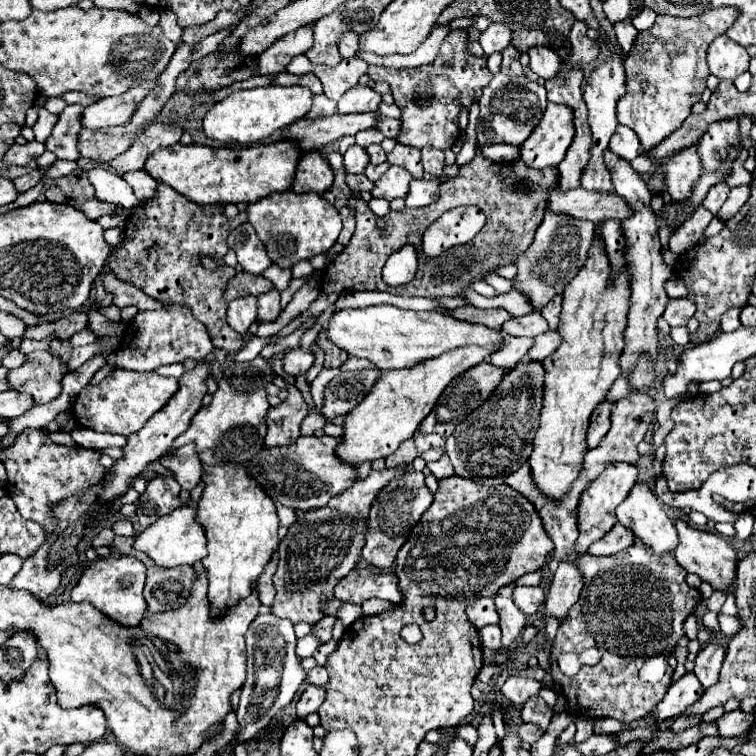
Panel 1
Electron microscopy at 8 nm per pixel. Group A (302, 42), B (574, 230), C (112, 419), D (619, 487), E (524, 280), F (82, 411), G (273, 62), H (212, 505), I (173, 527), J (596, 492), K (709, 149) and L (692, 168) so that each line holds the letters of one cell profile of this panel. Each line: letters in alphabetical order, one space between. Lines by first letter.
A G
B E
C F
D J
H
I
K
L

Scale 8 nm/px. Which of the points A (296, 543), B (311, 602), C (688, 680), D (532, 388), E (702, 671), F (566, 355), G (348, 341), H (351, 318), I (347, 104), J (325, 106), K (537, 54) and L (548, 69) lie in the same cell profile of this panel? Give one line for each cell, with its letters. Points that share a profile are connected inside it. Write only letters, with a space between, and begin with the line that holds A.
A B
C
D
E
F
G H
I
J
K L

